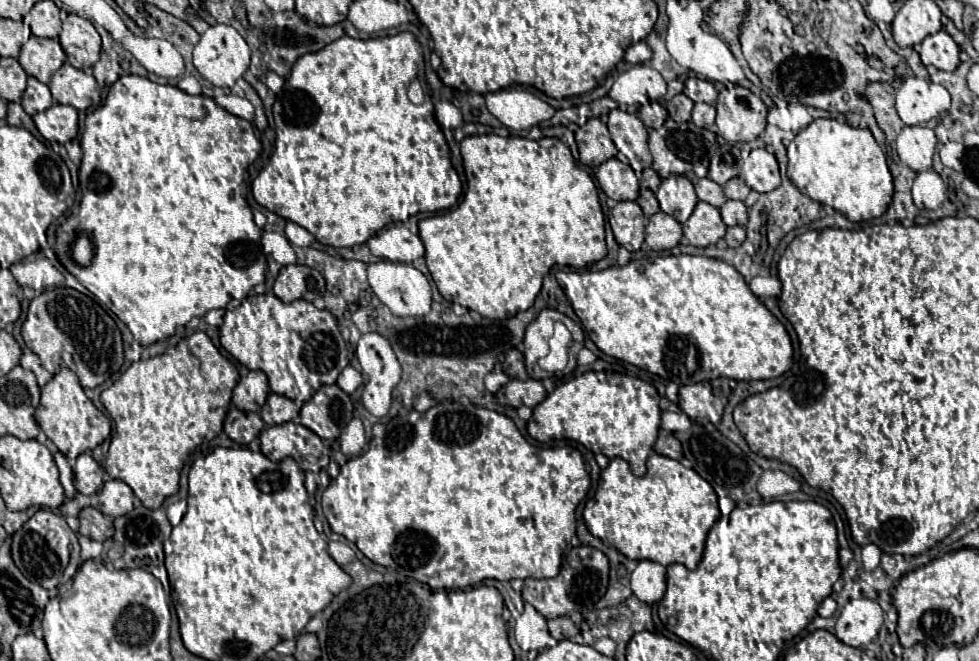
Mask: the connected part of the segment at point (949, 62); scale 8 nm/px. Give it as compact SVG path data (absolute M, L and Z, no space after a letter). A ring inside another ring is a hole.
M945 30L927 36L921 42L919 56L925 66L935 66L937 70L953 72L959 66L959 46Z

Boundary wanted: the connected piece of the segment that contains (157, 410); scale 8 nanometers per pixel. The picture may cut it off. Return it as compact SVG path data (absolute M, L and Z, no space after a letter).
M193 332L191 336L183 338L173 352L133 362L117 382L101 392L101 404L115 420L115 434L105 456L107 474L123 480L143 506L157 510L167 496L177 494L179 474L189 452L221 432L237 380L237 368L213 346L205 332Z

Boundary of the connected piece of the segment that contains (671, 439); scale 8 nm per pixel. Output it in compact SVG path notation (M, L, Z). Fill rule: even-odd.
M661 430L661 432L659 432L659 438L657 438L657 442L655 442L655 452L679 460L679 458L681 458L681 444L679 444L679 440L675 438L675 434Z

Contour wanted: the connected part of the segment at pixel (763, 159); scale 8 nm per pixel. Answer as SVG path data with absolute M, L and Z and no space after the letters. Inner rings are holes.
M765 148L751 150L749 158L743 162L741 178L755 192L771 192L781 184L779 165L775 156Z

